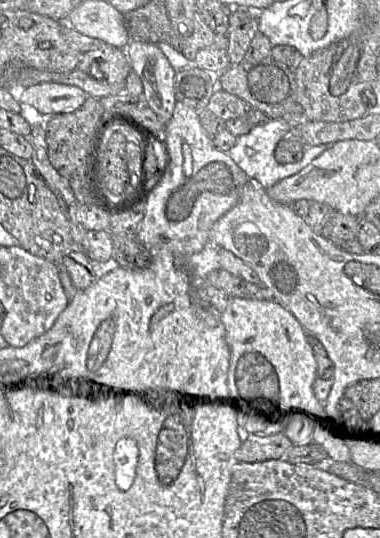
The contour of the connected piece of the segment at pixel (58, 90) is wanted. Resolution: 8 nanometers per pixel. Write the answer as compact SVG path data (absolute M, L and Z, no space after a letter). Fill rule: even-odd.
M54 82L39 83L18 91L20 104L33 106L44 117L72 112L87 97L77 86Z

